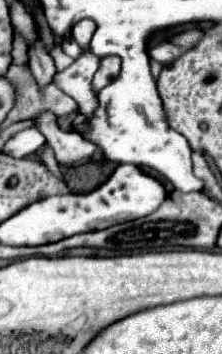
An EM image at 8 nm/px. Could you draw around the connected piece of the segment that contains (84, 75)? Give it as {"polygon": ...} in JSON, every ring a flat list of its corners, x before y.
{"polygon":[[85,53,75,59,71,67,57,71,53,77,53,83,77,101,79,111,87,121,97,111,97,91,93,89,93,75,97,71,97,65,99,57]]}

